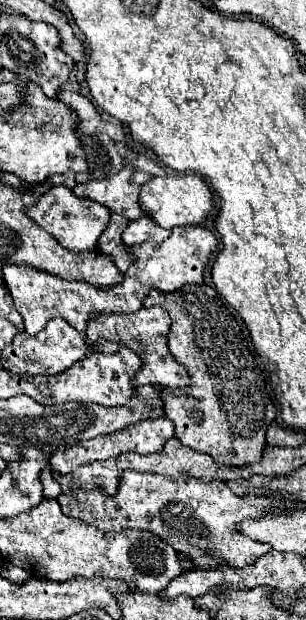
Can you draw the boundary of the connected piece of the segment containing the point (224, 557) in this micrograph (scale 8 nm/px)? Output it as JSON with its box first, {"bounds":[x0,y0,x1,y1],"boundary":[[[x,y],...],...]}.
{"bounds":[59,470,281,570],"boundary":[[[135,470],[123,472],[119,492],[113,498],[105,496],[99,488],[95,488],[79,490],[77,494],[61,494],[59,504],[65,516],[89,522],[107,532],[123,528],[149,530],[159,538],[167,540],[167,544],[173,546],[179,554],[189,556],[199,568],[211,570],[223,564],[233,568],[245,568],[263,554],[267,554],[271,546],[239,534],[239,524],[243,520],[255,520],[257,516],[261,518],[275,508],[281,508],[281,502],[269,498],[237,498],[225,482],[205,484],[195,478],[181,478],[173,482],[165,476],[141,474]]]}

